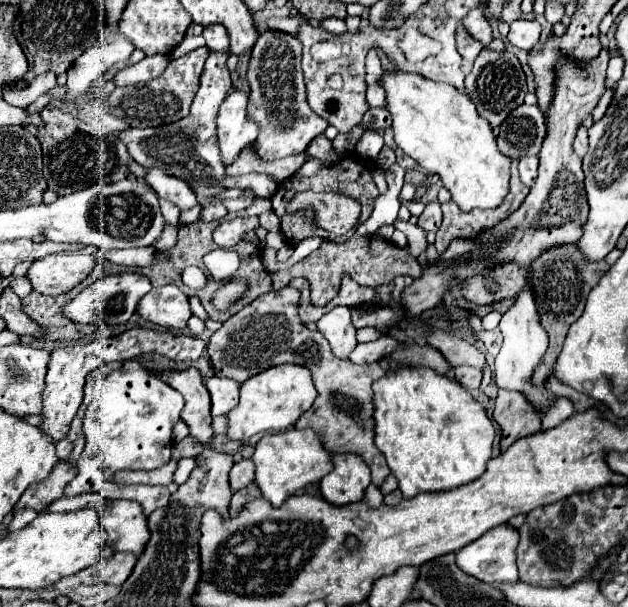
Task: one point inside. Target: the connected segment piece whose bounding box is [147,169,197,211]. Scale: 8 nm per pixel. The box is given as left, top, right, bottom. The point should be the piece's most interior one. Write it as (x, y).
(167, 187)

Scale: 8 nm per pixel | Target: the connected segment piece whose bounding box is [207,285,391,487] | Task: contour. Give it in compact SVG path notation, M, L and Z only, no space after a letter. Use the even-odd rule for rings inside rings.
M283 287L279 291L269 291L259 295L255 301L245 305L239 313L229 317L219 331L209 339L207 351L217 377L235 379L239 385L249 377L261 373L263 369L281 363L299 363L311 369L313 383L317 389L317 399L307 413L297 419L297 429L313 429L327 451L333 453L357 453L369 465L373 483L379 487L391 473L383 453L375 447L375 421L373 421L373 381L387 375L387 371L377 363L355 364L337 359L331 353L330 345L319 333L305 329L299 321L299 291L293 287Z

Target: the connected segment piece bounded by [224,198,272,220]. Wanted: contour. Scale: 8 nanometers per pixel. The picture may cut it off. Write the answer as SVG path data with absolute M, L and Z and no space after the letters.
M257 198L251 206L245 209L245 211L229 212L224 217L224 220L233 220L237 217L245 217L245 216L254 216L254 215L259 216L259 213L263 213L269 210L272 210L270 199Z

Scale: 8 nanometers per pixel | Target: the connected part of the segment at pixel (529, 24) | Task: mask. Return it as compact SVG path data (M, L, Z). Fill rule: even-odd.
M513 21L507 39L515 47L531 51L539 43L539 35L541 35L541 25L537 21Z

